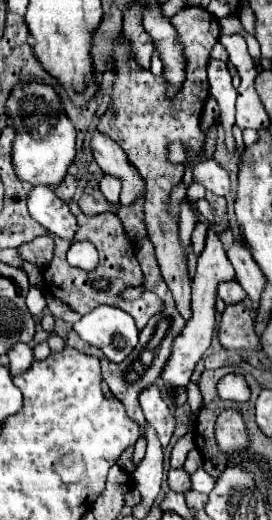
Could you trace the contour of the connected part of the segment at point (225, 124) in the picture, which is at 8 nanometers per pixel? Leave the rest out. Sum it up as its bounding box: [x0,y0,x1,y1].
[208,60,236,152]

